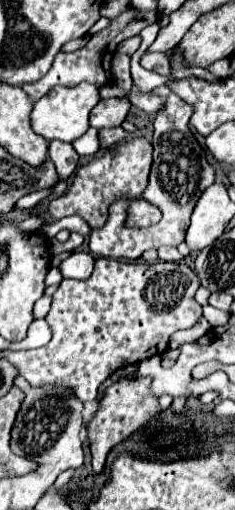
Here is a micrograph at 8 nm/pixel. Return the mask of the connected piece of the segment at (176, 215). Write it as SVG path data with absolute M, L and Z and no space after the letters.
M168 95L164 107L156 113L154 119L154 163L150 171L150 183L144 191L144 199L158 205L162 211L162 219L156 227L148 229L128 229L124 227L128 201L118 201L110 207L110 217L102 229L90 233L90 251L96 257L112 257L112 259L138 259L146 249L158 249L162 245L180 245L184 241L184 233L190 223L190 213L200 199L200 193L214 183L214 169L206 161L204 149L194 139L188 119L192 115L192 107L182 101L178 95Z

